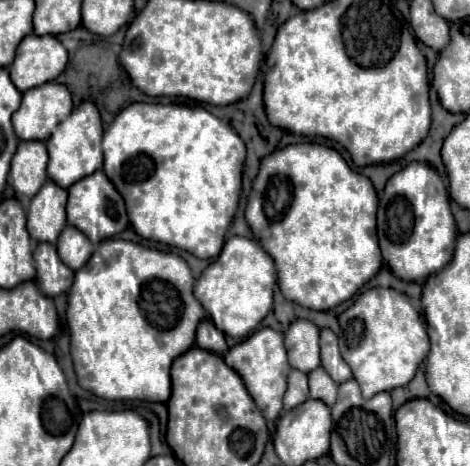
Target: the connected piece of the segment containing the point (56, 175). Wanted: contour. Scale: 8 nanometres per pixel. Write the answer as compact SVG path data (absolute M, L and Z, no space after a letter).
M81 102L73 112L55 128L51 138L45 142L49 152L49 164L47 174L51 180L57 180L61 188L69 188L73 180L81 180L81 176L89 176L89 172L95 172L103 166L103 150L101 150L101 136L103 136L103 124L99 108L93 102Z

